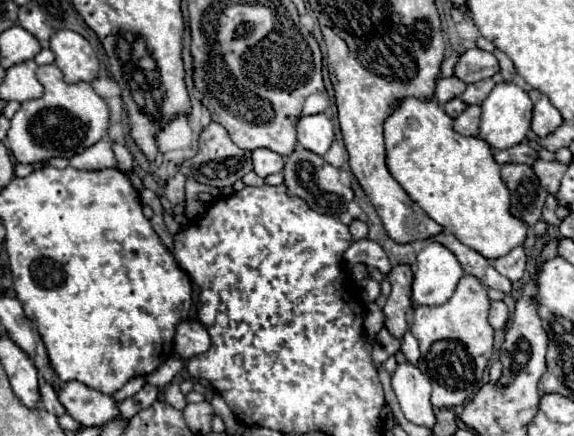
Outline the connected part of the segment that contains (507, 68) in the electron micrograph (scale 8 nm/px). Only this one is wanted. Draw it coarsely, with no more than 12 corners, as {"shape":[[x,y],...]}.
{"shape":[[495,51],[501,73],[507,81],[511,81],[513,73],[513,61],[501,53]]}

